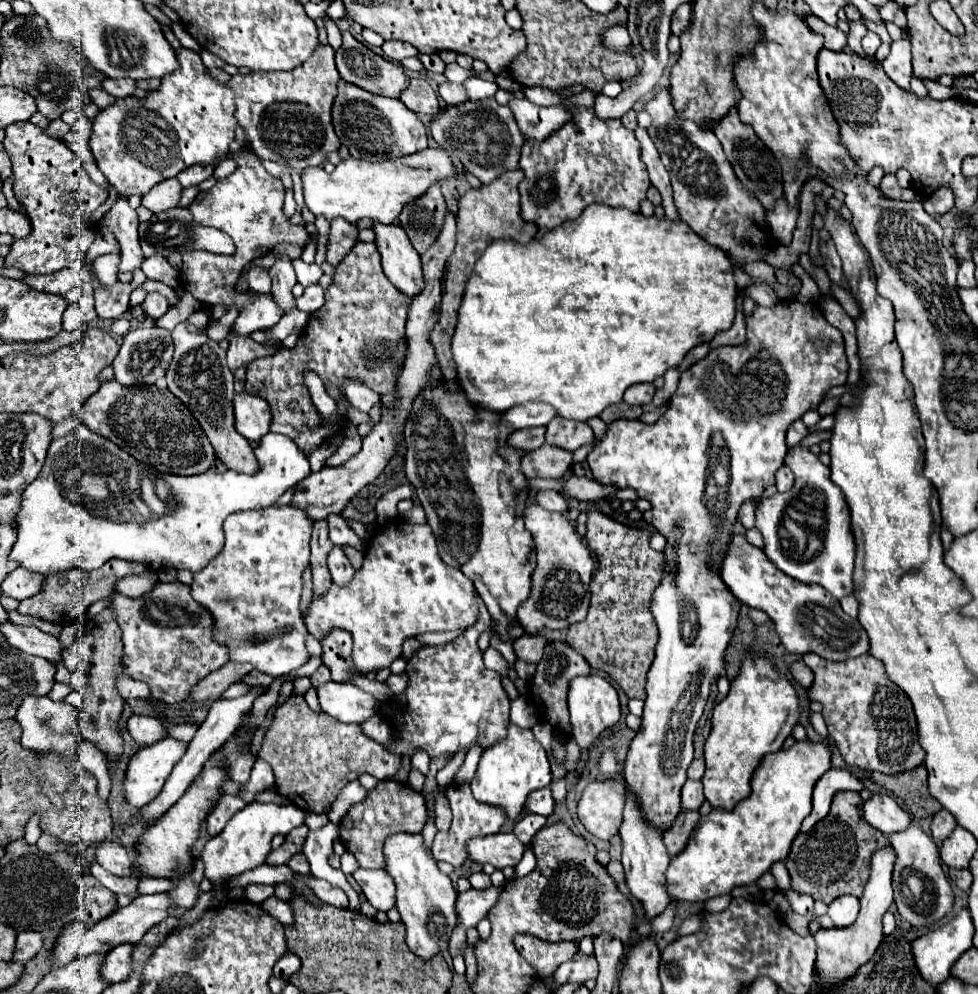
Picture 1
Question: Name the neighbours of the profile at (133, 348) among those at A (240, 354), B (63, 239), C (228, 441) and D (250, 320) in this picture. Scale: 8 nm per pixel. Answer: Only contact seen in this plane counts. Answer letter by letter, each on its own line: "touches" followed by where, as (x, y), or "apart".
A: apart
B: apart
C: touches (172, 353)
D: apart

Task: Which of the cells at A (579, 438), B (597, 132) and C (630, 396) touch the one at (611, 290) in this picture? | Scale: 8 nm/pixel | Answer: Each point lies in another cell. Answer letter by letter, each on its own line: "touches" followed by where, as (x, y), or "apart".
A: touches (570, 418)
B: touches (583, 210)
C: touches (632, 385)

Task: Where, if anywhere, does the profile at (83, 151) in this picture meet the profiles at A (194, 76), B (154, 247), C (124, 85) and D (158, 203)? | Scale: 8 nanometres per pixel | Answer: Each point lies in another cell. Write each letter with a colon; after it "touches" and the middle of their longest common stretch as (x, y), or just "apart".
A: touches (93, 156)
B: apart
C: apart
D: apart

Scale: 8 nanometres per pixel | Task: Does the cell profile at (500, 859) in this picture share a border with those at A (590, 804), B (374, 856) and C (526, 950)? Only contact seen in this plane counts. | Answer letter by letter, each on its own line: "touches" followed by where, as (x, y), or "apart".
A: apart
B: apart
C: apart

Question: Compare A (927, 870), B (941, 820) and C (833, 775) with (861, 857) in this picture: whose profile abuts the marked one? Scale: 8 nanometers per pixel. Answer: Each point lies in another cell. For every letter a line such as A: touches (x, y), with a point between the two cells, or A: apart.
A: touches (887, 838)
B: apart
C: touches (840, 791)

